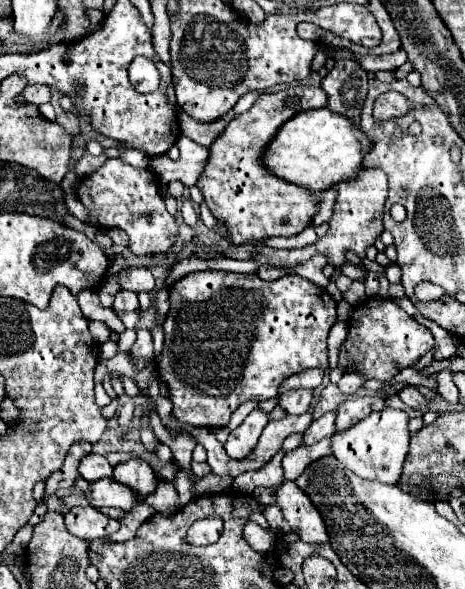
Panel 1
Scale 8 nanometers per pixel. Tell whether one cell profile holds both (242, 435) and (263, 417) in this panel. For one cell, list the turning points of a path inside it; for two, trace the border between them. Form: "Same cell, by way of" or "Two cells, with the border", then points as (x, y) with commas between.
Same cell, by way of (251, 437)

